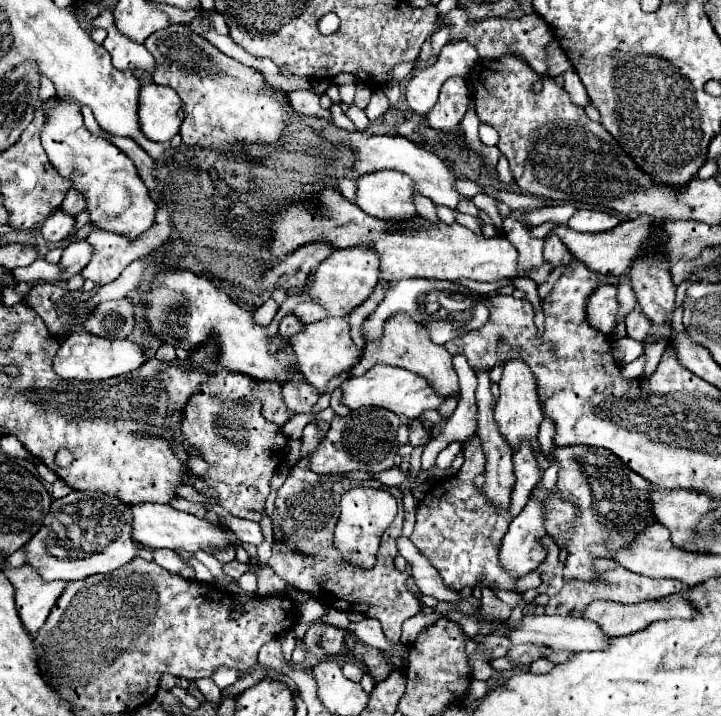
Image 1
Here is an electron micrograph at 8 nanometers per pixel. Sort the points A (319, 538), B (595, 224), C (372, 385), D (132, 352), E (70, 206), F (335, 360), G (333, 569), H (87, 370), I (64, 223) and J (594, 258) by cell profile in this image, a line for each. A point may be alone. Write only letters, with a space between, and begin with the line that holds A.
A G
B
C
D H
E
F
I
J

